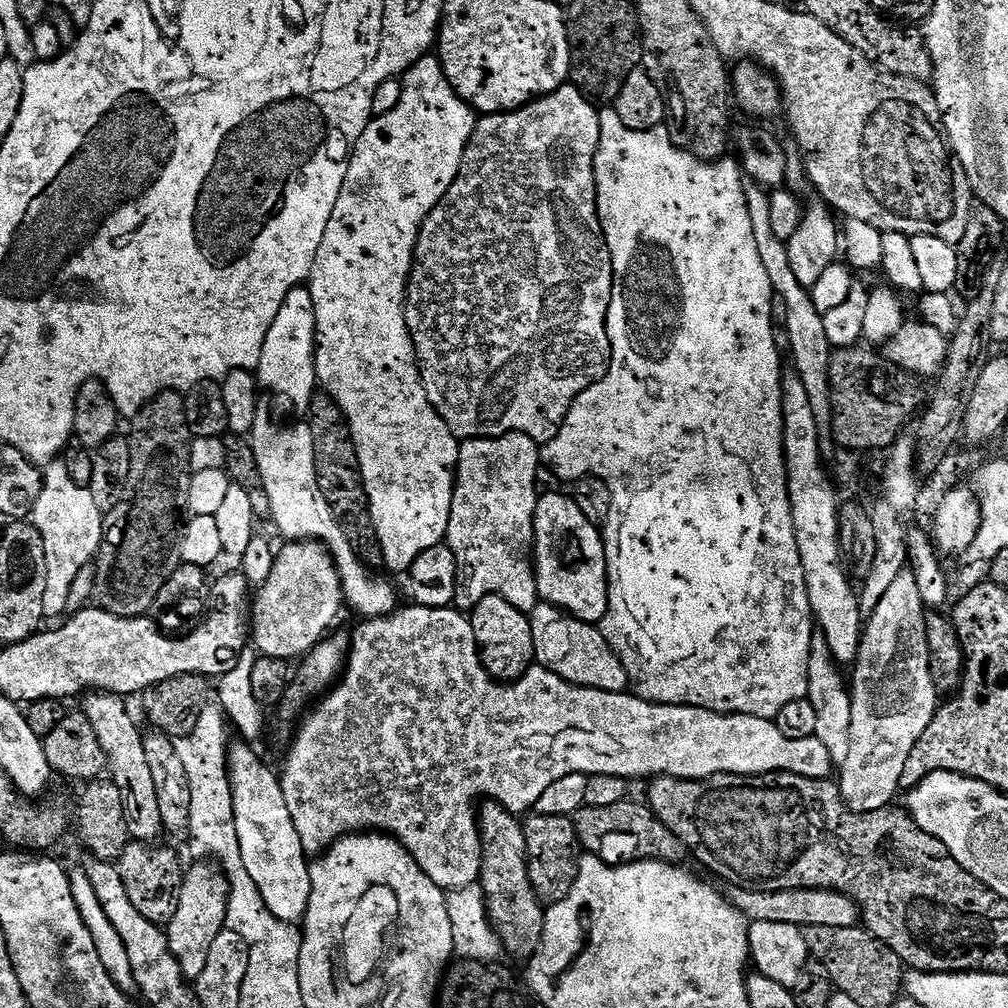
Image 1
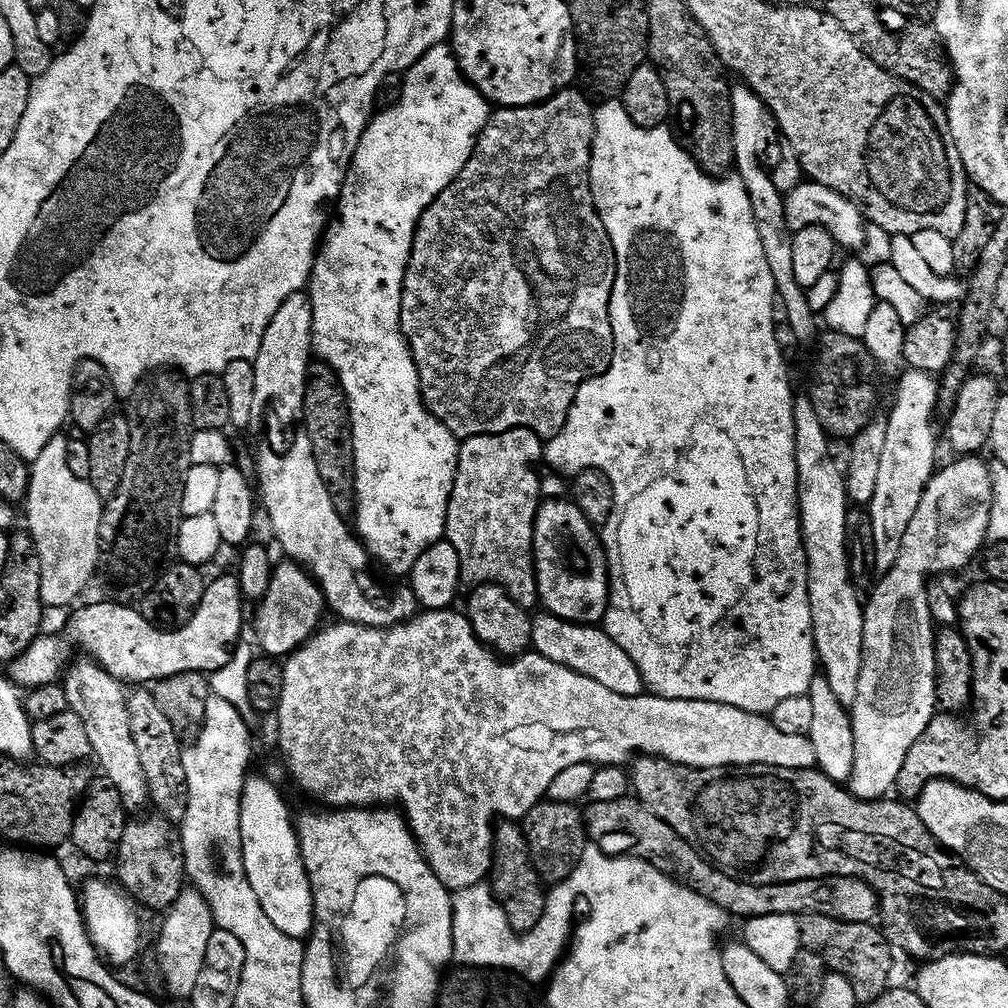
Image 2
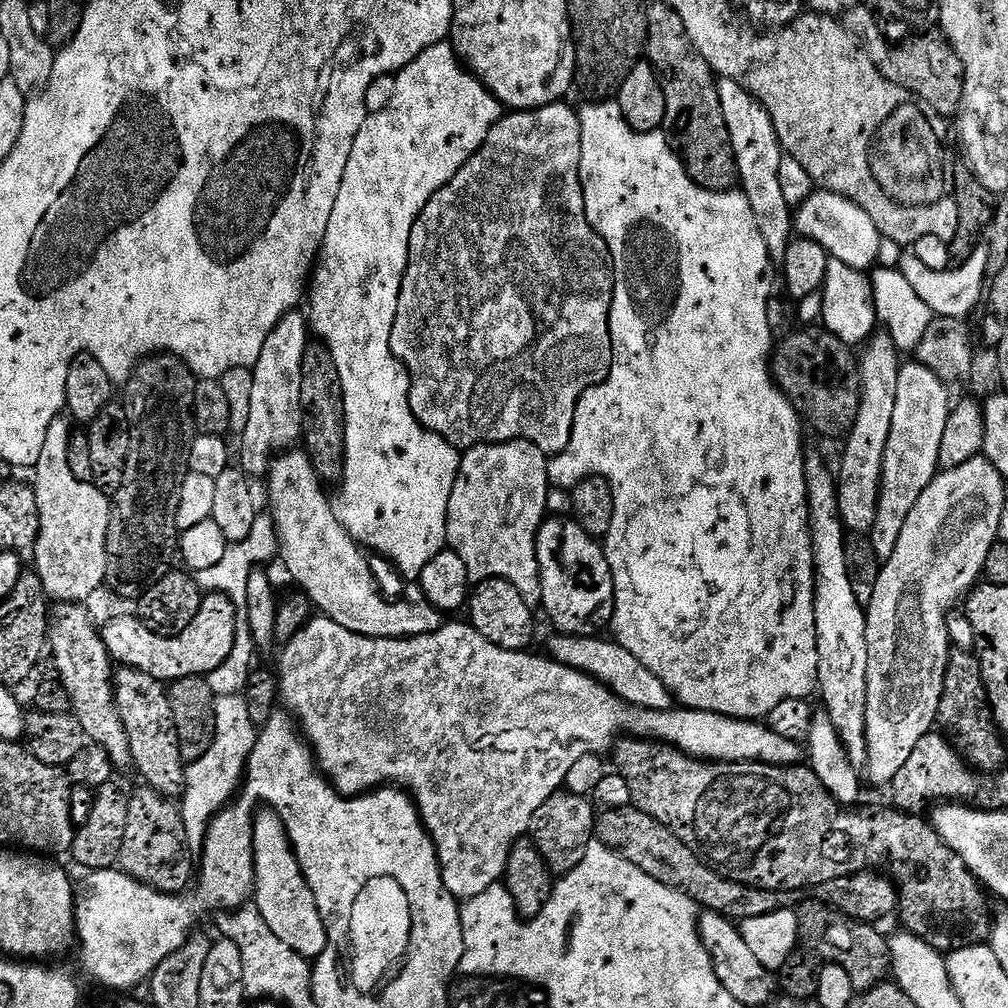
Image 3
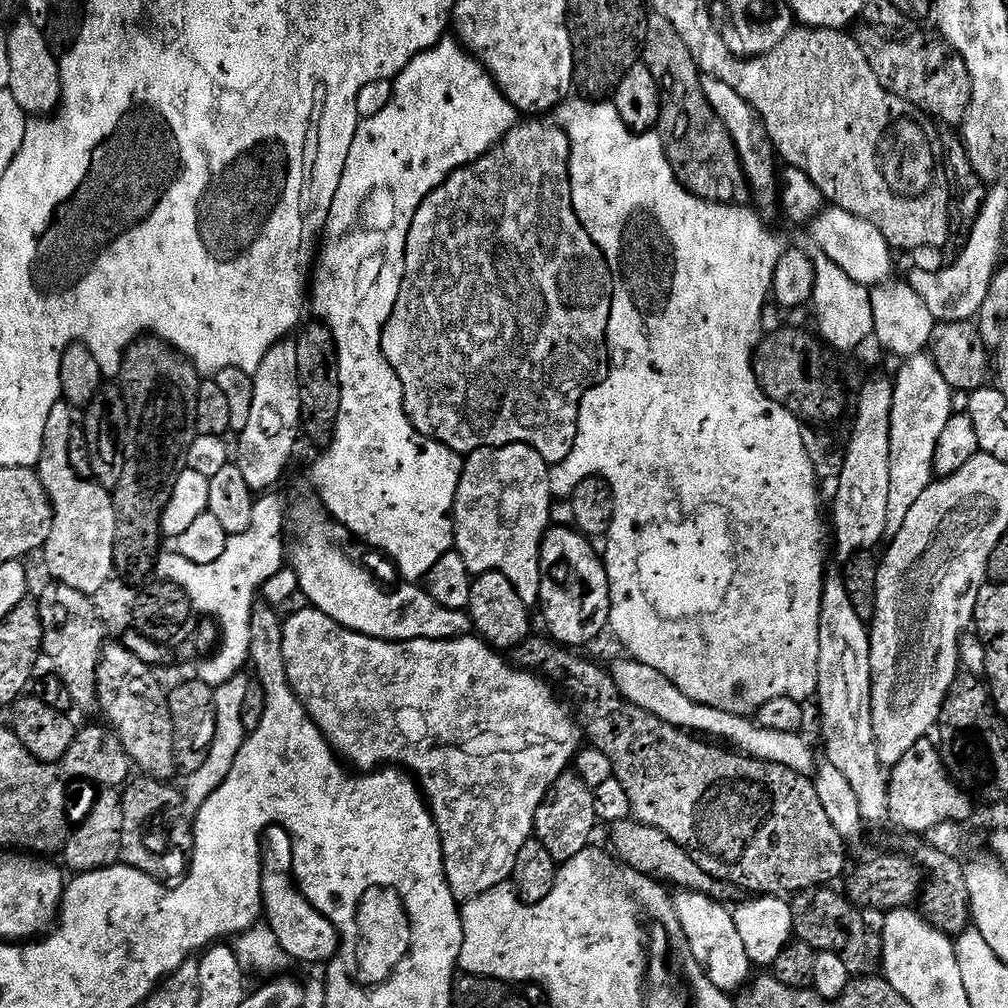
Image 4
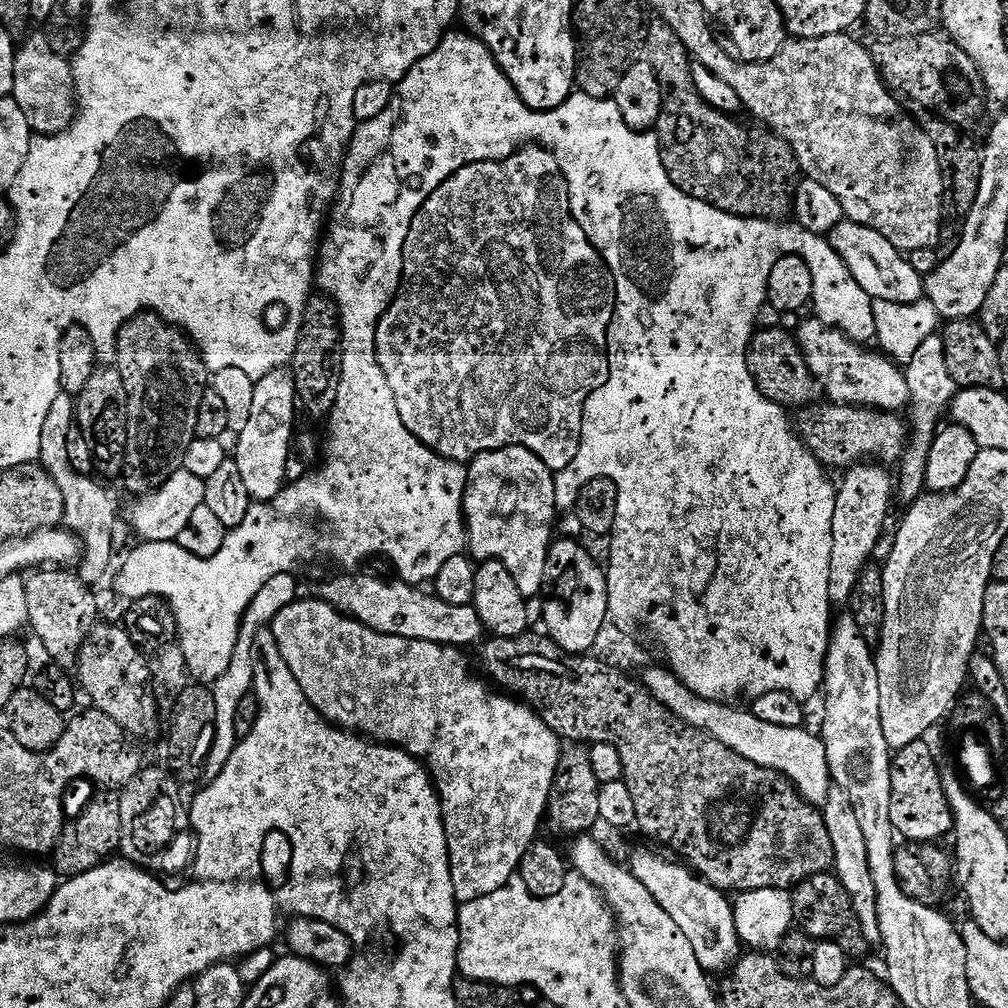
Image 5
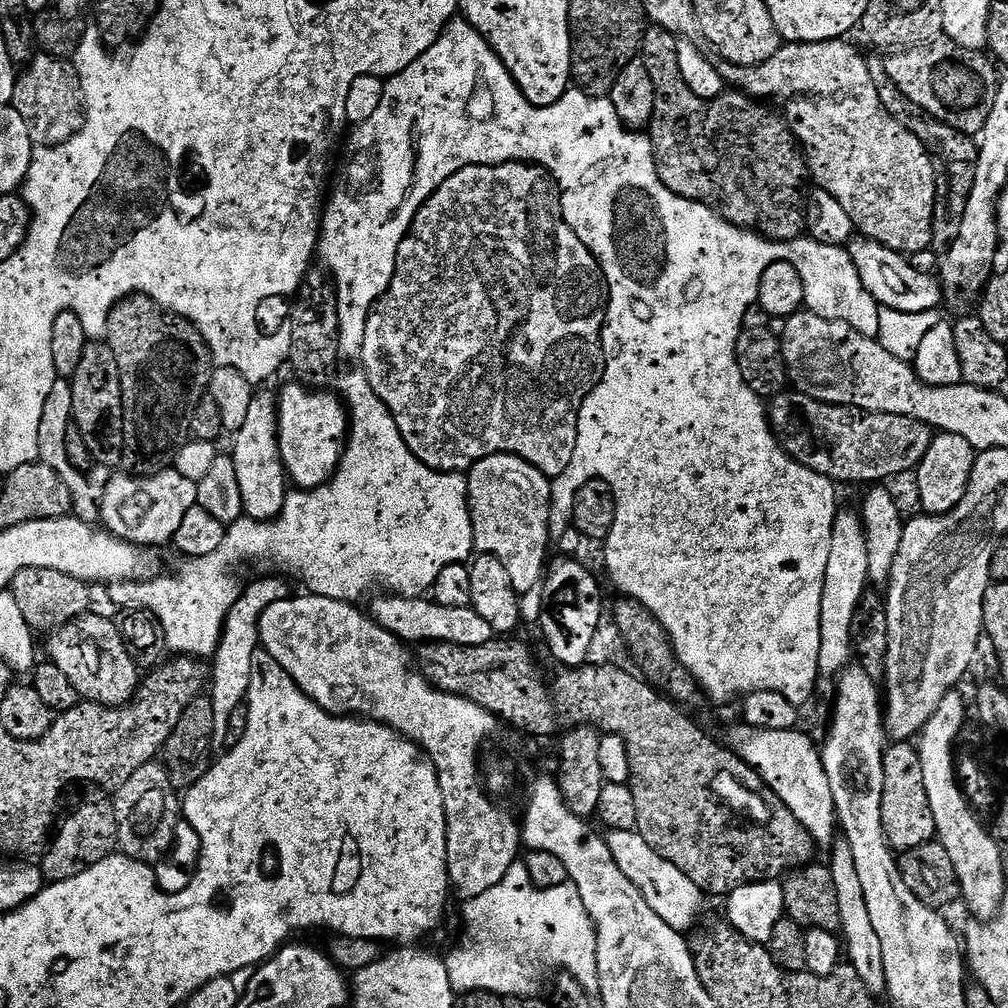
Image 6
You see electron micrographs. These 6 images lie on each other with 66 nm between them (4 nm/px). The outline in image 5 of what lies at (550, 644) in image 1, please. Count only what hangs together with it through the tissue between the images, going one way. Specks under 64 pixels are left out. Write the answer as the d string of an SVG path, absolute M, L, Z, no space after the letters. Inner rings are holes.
M667 666L645 668L642 672L642 683L644 689L655 700L662 702L662 706L666 706L666 710L670 710L673 716L678 717L682 722L686 722L690 728L702 730L706 734L710 734L710 738L718 738L718 742L722 742L722 746L730 746L730 750L734 750L734 754L742 754L742 758L746 758L750 763L769 768L785 776L800 791L800 797L807 800L809 804L822 806L828 800L829 790L832 787L832 776L829 774L826 746L817 733L815 736L814 733L807 732L807 727L804 726L791 729L787 726L774 726L773 723L762 722L761 719L755 717L751 710L744 706L710 702L706 698L694 694L694 690L687 688L672 673L672 669Z

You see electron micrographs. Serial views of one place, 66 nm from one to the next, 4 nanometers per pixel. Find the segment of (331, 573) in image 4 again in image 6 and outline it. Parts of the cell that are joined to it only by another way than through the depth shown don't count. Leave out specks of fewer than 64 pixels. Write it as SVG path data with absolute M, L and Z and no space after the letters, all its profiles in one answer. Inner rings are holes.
M388 594L380 596L370 607L370 615L390 634L399 640L420 644L423 640L436 640L437 645L457 644L458 646L482 646L494 639L490 622L482 618L471 606L442 606L432 598L398 596Z

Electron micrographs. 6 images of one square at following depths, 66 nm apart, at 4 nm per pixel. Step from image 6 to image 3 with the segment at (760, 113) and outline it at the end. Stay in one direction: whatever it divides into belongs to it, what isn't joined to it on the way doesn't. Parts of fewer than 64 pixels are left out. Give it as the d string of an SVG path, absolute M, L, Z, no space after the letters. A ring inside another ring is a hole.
M660 2L648 8L646 60L667 81L666 128L674 141L679 159L683 160L684 167L688 170L688 175L700 187L708 188L712 192L729 191L730 186L726 184L726 180L735 177L736 156L732 149L730 130L727 128L726 119L723 118L722 102L719 101L718 77L696 52L682 26L682 18L678 18L678 14L668 7L667 3Z

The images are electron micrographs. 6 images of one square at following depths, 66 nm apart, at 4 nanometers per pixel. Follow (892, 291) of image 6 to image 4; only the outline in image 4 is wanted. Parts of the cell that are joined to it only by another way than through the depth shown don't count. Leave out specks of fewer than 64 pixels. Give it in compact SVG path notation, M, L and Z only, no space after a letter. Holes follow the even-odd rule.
M825 207L810 224L812 240L821 252L821 255L830 258L835 265L842 267L850 278L865 287L887 283L893 276L892 256L893 249L881 232L861 217L838 207Z

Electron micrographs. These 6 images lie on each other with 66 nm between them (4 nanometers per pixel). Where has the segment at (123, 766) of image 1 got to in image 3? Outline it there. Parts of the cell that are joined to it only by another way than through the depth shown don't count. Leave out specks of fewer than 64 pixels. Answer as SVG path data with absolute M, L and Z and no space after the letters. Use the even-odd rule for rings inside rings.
M56 602L51 605L50 615L46 620L46 644L52 648L52 664L56 667L55 675L60 684L65 688L71 704L70 712L76 722L81 724L81 730L85 737L89 736L110 759L116 764L132 764L130 744L126 738L126 732L122 726L122 720L117 713L114 697L114 661L108 655L103 637L92 625L92 616L84 609L80 602Z

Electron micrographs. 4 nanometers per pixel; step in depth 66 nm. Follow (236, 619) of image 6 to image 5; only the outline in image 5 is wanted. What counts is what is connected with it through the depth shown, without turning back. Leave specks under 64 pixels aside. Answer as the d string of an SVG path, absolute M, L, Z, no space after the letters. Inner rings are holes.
M283 572L274 578L270 578L270 582L266 582L266 586L262 586L262 590L258 590L258 594L244 611L244 621L240 624L238 642L234 646L230 666L226 666L226 670L214 681L214 687L212 688L214 706L218 706L218 714L216 715L216 729L214 730L212 746L208 749L206 759L202 764L205 781L213 780L215 776L222 774L226 762L230 762L230 754L234 754L236 749L238 741L234 734L234 714L238 714L238 702L242 702L242 698L246 698L253 691L254 658L252 657L252 651L254 650L254 634L258 634L260 628L271 625L273 618L283 608L290 606L298 599L296 579L297 577L290 572Z

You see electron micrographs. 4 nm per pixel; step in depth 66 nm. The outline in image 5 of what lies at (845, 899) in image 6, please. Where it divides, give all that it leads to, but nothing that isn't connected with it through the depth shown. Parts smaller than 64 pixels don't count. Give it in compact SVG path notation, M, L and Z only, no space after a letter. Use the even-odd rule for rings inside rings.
M832 786L828 800L822 805L824 825L830 834L830 842L834 846L834 874L842 882L846 894L850 894L850 902L854 906L856 923L860 926L860 934L865 945L879 945L882 941L882 930L878 922L878 902L876 887L868 866L866 842L862 838L862 828L858 826L858 816L850 806L850 800L841 790Z

